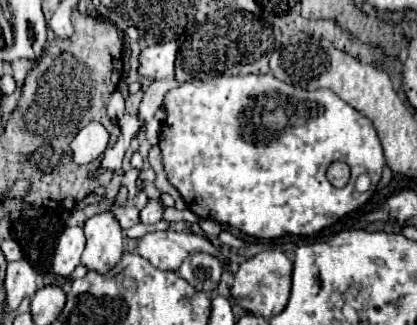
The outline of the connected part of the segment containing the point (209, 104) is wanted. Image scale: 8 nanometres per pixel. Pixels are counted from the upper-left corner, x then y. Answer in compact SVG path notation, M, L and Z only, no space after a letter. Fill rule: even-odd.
M270 72L268 74L246 74L246 76L216 76L210 80L192 80L192 82L182 82L178 88L170 90L164 96L162 108L166 112L166 120L162 122L160 128L160 150L162 150L162 160L164 160L164 170L168 174L168 180L174 184L174 188L182 194L186 206L200 218L208 218L208 220L216 220L220 224L230 224L232 228L238 228L240 232L248 234L248 236L256 236L256 238L264 238L264 240L272 240L272 238L280 238L280 236L312 236L328 226L332 226L334 222L338 222L342 216L358 210L372 194L374 194L374 186L382 176L382 168L386 166L384 162L384 152L378 140L378 134L372 126L372 122L368 118L364 118L360 112L356 112L352 106L348 106L342 98L338 98L332 90L316 90L316 92L308 92L308 90L300 90L294 88L292 84L284 84L278 78L274 78ZM342 160L352 168L352 176L350 182L344 188L334 188L328 178L326 178L326 168L336 162ZM360 174L368 174L370 176L370 190L368 192L356 192L354 182Z

